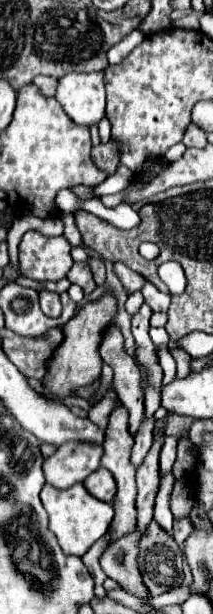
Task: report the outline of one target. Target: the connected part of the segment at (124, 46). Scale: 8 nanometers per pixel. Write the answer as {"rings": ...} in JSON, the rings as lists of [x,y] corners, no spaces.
{"rings":[[[135,29],[125,36],[119,43],[107,51],[107,60],[109,65],[119,64],[137,45],[139,45],[145,36]]]}

